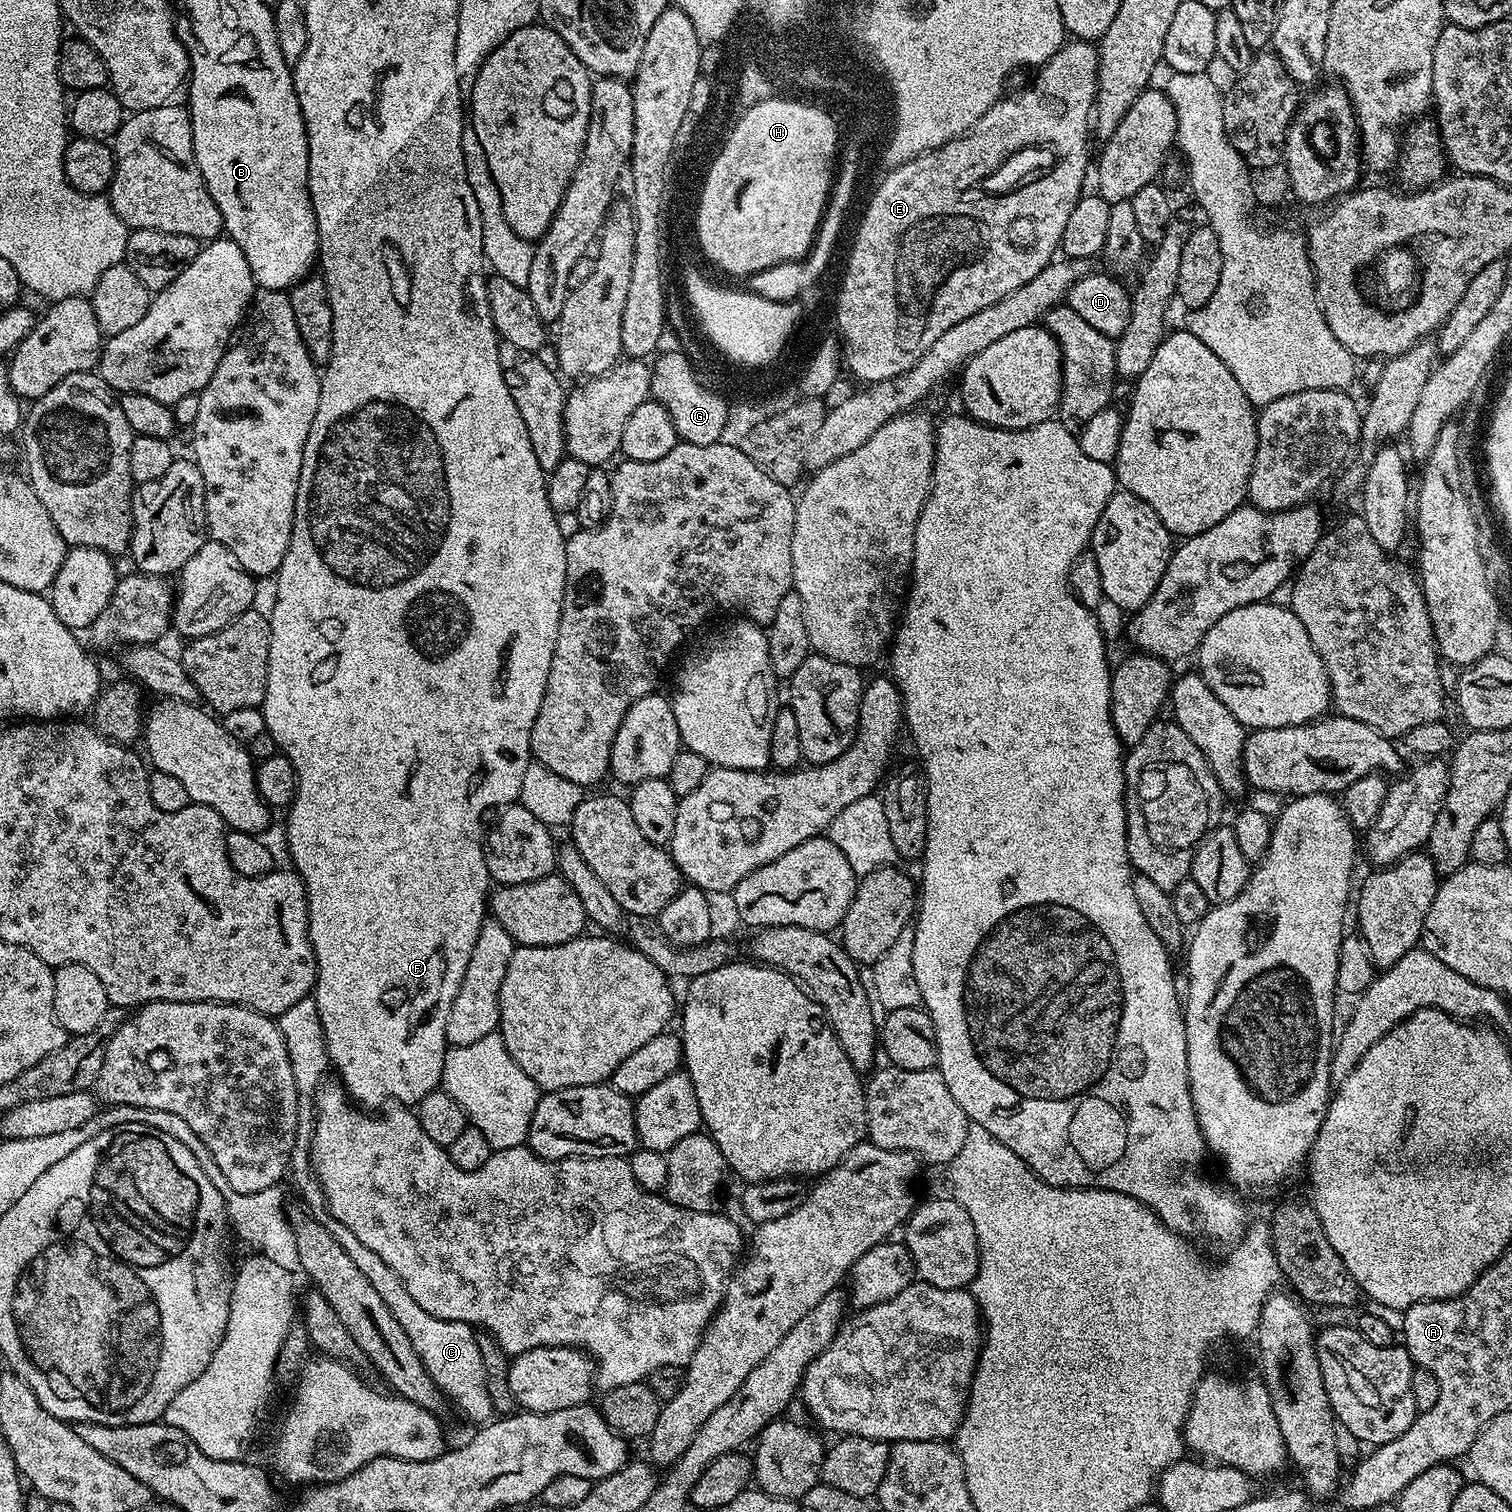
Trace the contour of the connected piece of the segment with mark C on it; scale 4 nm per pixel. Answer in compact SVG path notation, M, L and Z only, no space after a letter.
M347 1226L336 1228L336 1232L332 1232L330 1238L334 1236L336 1236L334 1242L338 1242L342 1250L346 1250L346 1255L353 1260L354 1266L358 1266L358 1271L370 1281L370 1286L378 1290L382 1302L386 1302L386 1306L390 1309L390 1314L398 1318L398 1326L406 1330L406 1338L410 1338L414 1350L418 1350L418 1358L422 1358L422 1366L426 1366L430 1378L441 1393L447 1399L449 1396L456 1403L457 1410L466 1419L473 1420L473 1425L480 1426L491 1421L494 1411L489 1391L486 1390L486 1373L478 1350L477 1333L472 1325L457 1320L434 1318L434 1314L426 1314L426 1310L422 1310L422 1306L418 1306L418 1302L410 1298L402 1278L398 1278L398 1274L394 1274L394 1270L390 1270L390 1266L386 1266L386 1262L382 1262L378 1254L374 1254L374 1250L362 1246L362 1242L354 1238L354 1233Z

